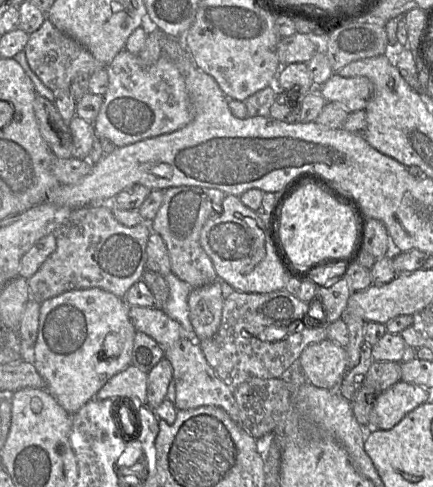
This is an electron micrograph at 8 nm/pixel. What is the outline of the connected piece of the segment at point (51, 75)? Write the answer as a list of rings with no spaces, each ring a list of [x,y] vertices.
[[[48,18],[45,19],[39,29],[30,34],[24,51],[32,71],[45,86],[54,92],[63,88],[70,88],[72,80],[79,73],[92,74],[104,67],[89,50],[58,30]]]

